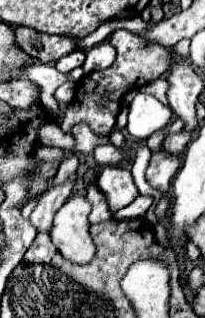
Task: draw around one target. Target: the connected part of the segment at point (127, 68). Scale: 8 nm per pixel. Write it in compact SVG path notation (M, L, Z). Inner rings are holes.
M116 29L110 35L108 41L118 51L116 61L106 71L90 73L78 83L76 99L74 99L72 105L68 105L68 109L64 113L64 119L62 119L62 125L60 125L64 133L72 133L74 125L86 123L96 135L108 135L112 131L112 127L116 125L116 115L120 111L122 95L132 91L132 89L142 87L144 83L150 83L150 81L158 79L160 75L164 75L170 69L170 63L172 63L170 53L158 43L154 45L154 43L144 41L142 35L134 35L126 29Z

